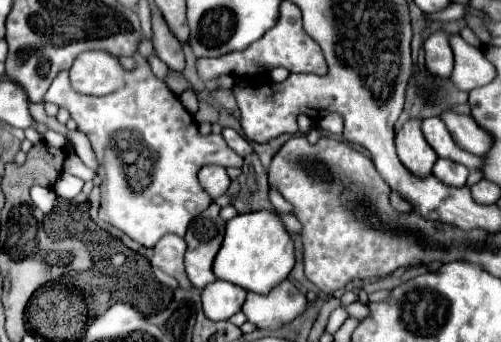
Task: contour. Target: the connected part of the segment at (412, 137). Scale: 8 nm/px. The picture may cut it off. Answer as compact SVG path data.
M409 120L395 136L395 146L397 146L397 156L401 164L415 176L425 178L425 176L431 176L433 164L437 162L439 156L425 142L419 122L421 120Z

